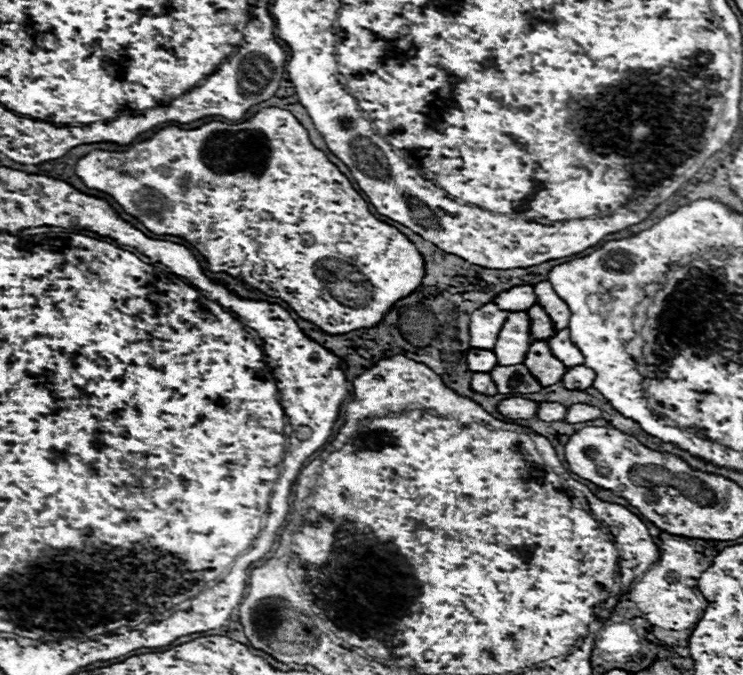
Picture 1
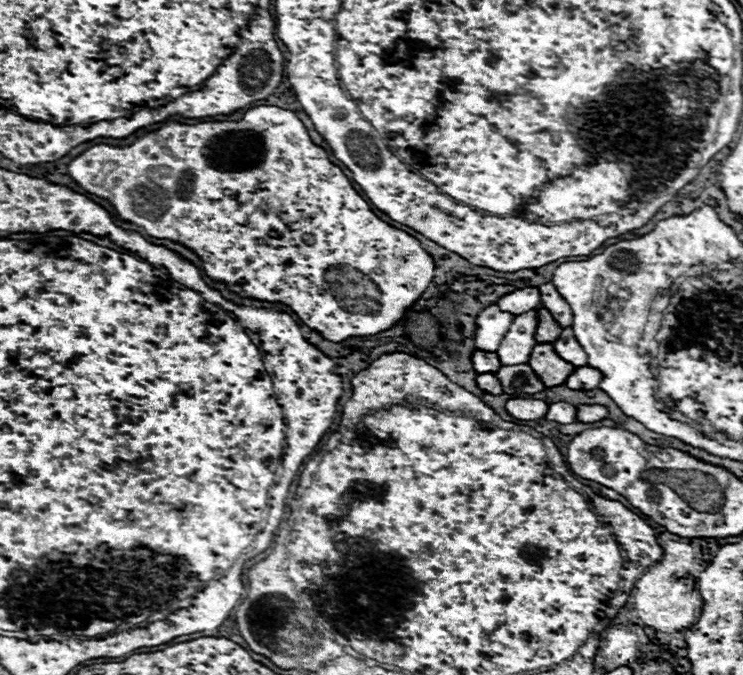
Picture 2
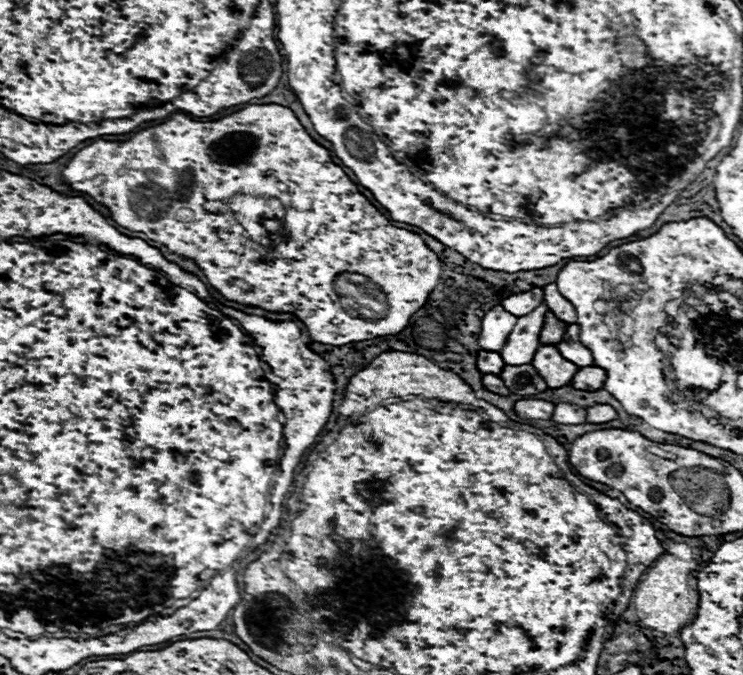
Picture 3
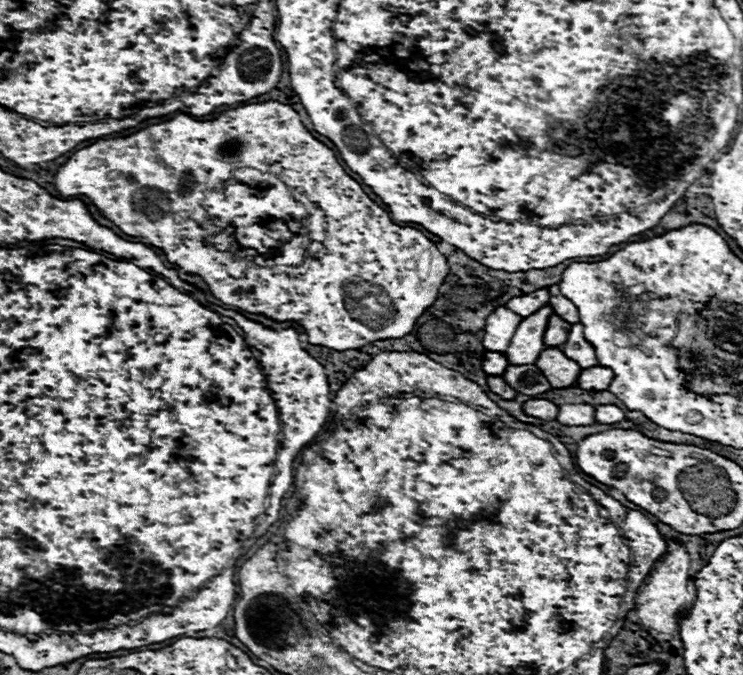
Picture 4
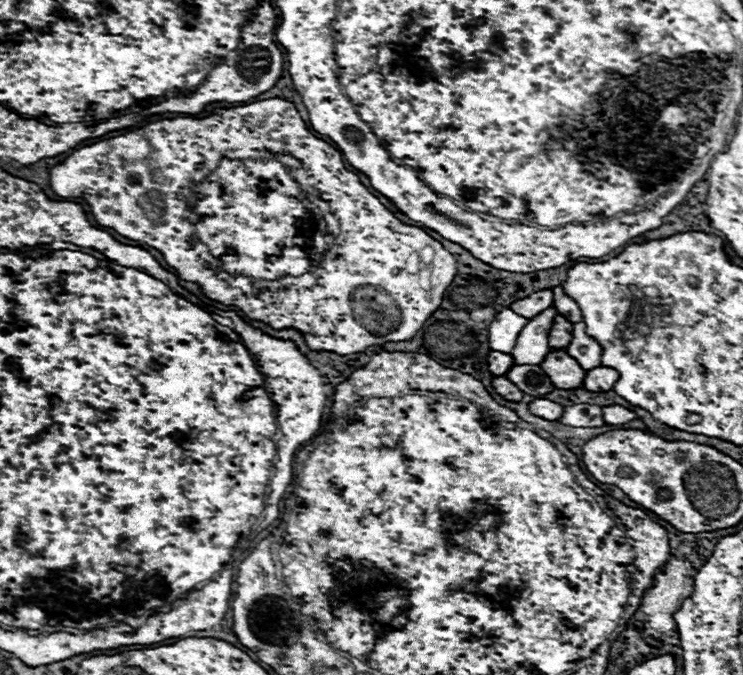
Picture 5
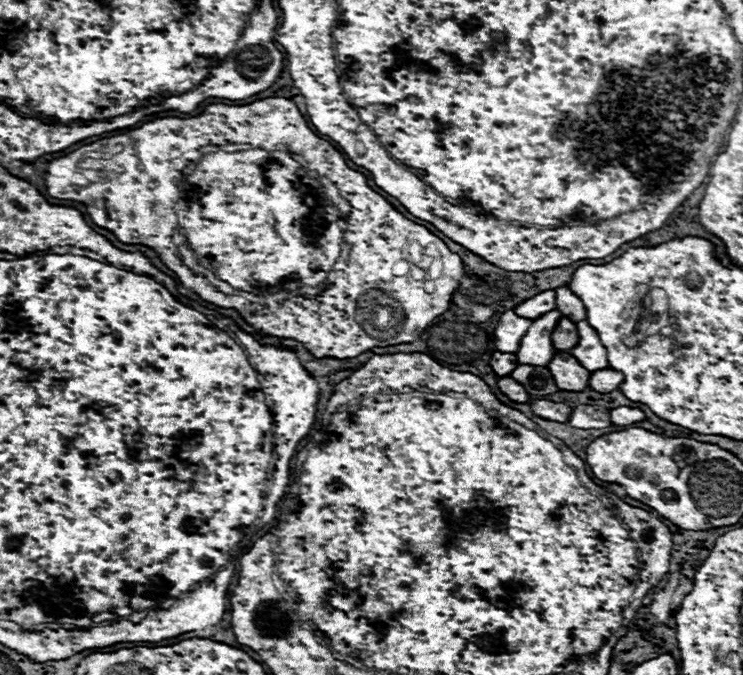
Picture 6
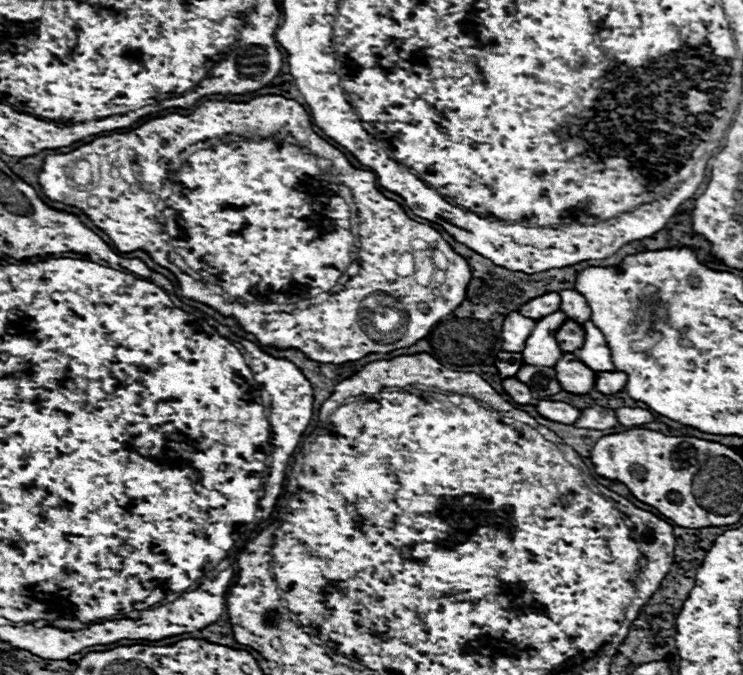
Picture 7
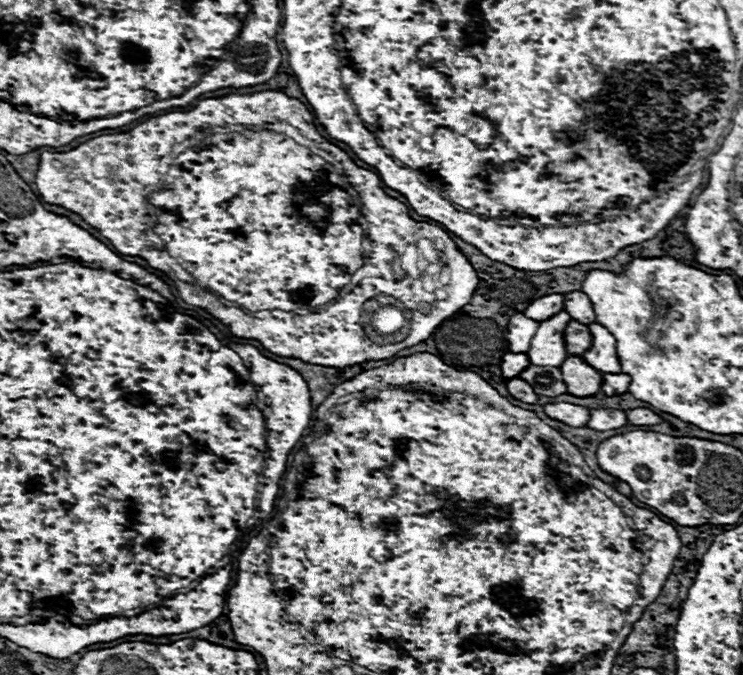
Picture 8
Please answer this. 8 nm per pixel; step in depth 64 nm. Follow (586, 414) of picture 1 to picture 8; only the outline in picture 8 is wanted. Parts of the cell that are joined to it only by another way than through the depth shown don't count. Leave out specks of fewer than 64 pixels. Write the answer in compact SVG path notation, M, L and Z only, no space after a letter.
M634 408L634 410L626 410L628 414L628 422L634 426L656 426L662 424L664 420L654 414L650 408Z

